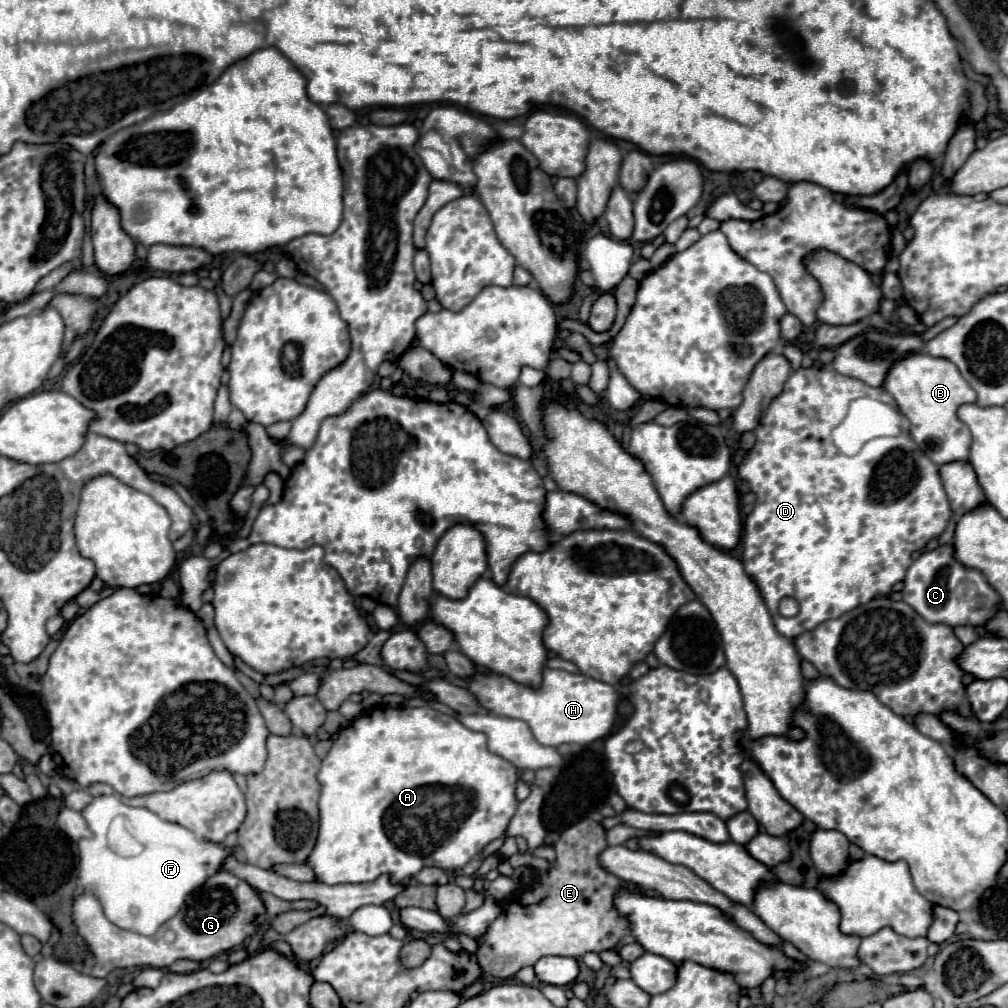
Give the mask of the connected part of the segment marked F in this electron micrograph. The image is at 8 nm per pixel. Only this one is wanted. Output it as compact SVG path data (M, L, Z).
M96 797L84 811L84 819L92 831L92 837L80 839L80 875L78 875L78 893L92 893L100 899L104 915L122 929L136 931L140 935L154 935L162 923L174 917L184 899L200 887L210 875L222 871L222 861L228 851L216 843L200 841L192 831L182 825L160 819L156 813L144 807L124 805L116 797Z

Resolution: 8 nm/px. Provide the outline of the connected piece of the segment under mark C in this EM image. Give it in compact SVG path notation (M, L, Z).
M940 545L934 551L924 551L910 565L904 577L902 599L928 623L944 623L950 627L984 627L984 619L992 619L992 615L996 615L996 607L1002 607L1000 595L988 585L984 575L956 561L952 555L952 545Z

